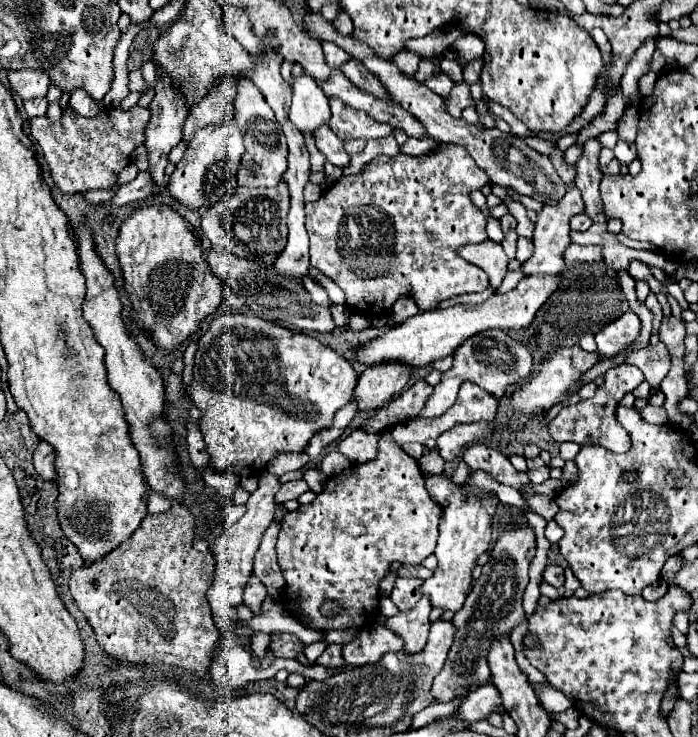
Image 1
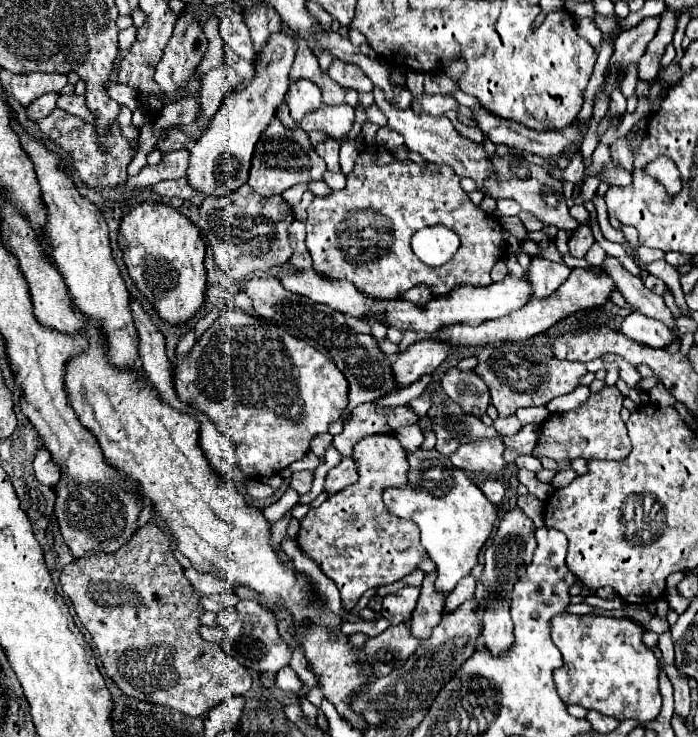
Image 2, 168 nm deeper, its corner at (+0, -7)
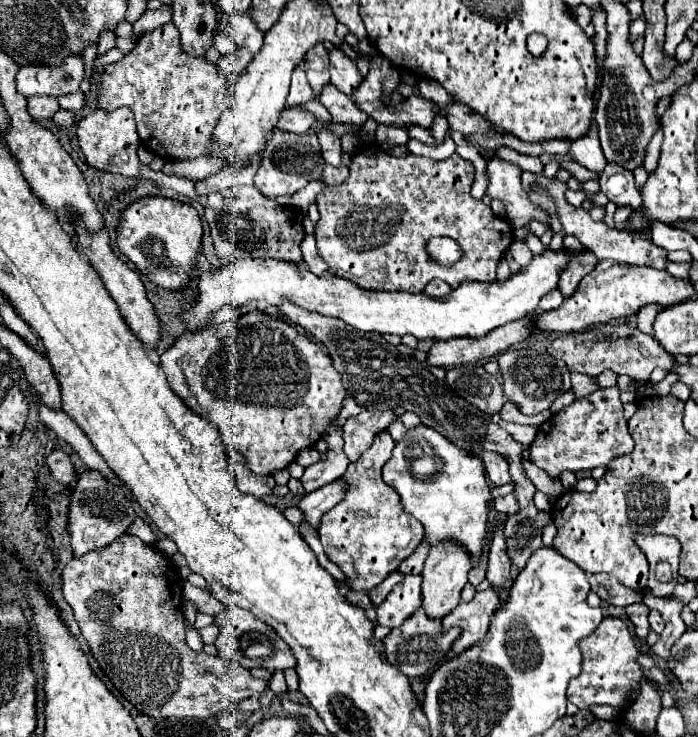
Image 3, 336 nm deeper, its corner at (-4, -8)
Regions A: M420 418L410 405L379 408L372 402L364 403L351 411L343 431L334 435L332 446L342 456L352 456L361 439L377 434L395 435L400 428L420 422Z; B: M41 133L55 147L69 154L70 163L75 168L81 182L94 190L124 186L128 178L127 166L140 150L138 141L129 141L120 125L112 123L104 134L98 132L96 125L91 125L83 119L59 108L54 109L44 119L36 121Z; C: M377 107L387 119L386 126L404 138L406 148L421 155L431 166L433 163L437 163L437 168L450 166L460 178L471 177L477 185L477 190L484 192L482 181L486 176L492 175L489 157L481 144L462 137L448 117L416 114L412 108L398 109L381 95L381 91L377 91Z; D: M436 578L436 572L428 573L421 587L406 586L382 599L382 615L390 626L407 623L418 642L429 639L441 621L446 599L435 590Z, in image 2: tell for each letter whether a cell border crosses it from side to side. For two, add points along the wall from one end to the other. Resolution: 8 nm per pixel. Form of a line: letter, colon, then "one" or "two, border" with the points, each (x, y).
A: one
B: one
C: one
D: two, border (420, 587), (416, 605), (407, 623)

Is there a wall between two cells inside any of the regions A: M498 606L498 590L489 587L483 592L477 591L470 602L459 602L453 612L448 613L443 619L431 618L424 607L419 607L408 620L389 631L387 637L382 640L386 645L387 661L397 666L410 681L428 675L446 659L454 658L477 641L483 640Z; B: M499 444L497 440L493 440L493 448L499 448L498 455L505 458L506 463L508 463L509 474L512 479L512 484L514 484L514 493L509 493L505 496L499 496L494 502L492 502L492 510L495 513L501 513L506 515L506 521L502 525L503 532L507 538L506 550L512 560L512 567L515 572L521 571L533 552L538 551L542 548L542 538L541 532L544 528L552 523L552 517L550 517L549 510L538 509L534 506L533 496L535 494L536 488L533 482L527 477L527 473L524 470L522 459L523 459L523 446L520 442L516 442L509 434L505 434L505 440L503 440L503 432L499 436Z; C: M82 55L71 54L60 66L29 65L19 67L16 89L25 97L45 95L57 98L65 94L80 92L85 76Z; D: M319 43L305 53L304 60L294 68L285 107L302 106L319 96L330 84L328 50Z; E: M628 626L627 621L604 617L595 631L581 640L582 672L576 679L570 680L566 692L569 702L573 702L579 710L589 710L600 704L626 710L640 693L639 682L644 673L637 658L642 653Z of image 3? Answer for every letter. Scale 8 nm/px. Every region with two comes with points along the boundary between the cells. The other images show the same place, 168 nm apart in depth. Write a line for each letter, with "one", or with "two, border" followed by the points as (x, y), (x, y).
A: two, border (442, 619), (441, 624), (445, 630), (455, 626), (461, 631), (454, 640), (447, 658)
B: two, border (514, 493), (518, 510), (507, 517)
C: one
D: two, border (301, 63), (308, 83), (316, 97)
E: one

